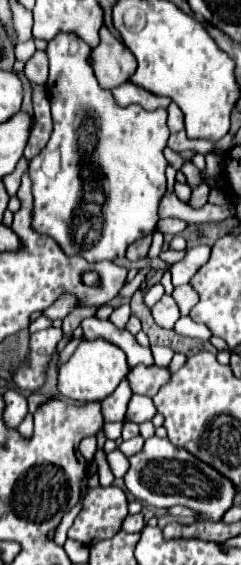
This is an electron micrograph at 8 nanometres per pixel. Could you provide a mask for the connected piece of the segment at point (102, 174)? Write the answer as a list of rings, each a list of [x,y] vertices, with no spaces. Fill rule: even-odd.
[[[59,32],[47,46],[53,132],[47,146],[31,160],[29,176],[33,182],[33,224],[39,234],[51,236],[67,256],[81,254],[87,262],[123,258],[127,248],[151,234],[157,226],[157,200],[165,194],[163,146],[169,138],[167,110],[147,112],[141,106],[121,108],[111,92],[99,88],[91,68],[91,48],[73,32]],[[45,156],[57,160],[57,168],[45,166]]]

